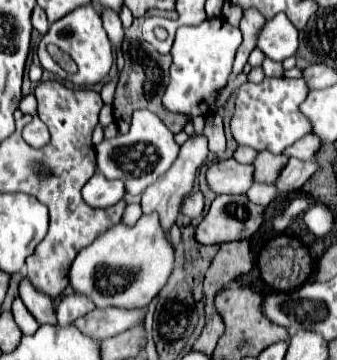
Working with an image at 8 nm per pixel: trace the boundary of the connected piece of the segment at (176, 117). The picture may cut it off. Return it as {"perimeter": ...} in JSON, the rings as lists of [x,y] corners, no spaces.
{"perimeter":[[[136,18],[134,24],[130,28],[126,28],[126,32],[124,32],[122,56],[124,56],[126,64],[124,64],[124,70],[122,70],[122,80],[118,82],[118,88],[116,88],[116,94],[114,94],[114,122],[120,130],[120,134],[124,134],[124,132],[128,132],[132,112],[138,110],[138,108],[148,108],[150,112],[154,112],[166,124],[168,130],[178,134],[184,128],[184,124],[188,122],[188,118],[182,116],[182,114],[172,114],[172,112],[162,108],[162,94],[168,86],[168,68],[170,68],[172,60],[170,60],[170,54],[160,54],[160,52],[154,50],[152,44],[144,42],[142,30],[140,30],[142,20],[144,18]]]}

